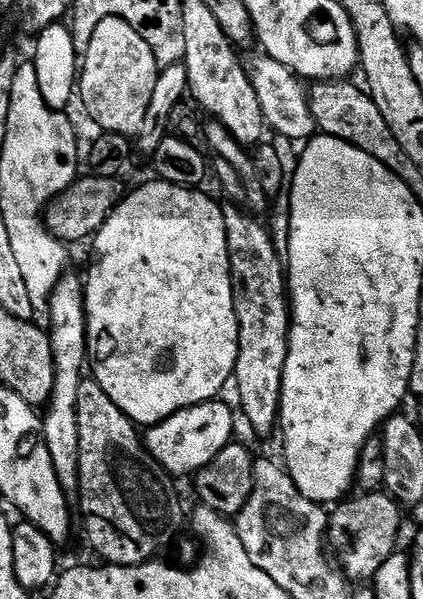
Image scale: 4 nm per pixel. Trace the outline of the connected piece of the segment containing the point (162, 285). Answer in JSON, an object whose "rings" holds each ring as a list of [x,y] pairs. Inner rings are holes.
{"rings":[[[152,179],[149,185],[136,189],[125,196],[116,210],[94,238],[96,253],[100,258],[88,269],[84,281],[84,315],[88,335],[87,364],[92,365],[91,376],[110,395],[110,399],[132,420],[137,427],[151,427],[170,419],[178,411],[201,405],[204,401],[215,401],[221,396],[224,384],[233,380],[238,363],[238,315],[234,311],[234,291],[230,255],[226,243],[226,223],[221,202],[211,201],[204,193],[192,187],[172,185],[169,181]]]}

